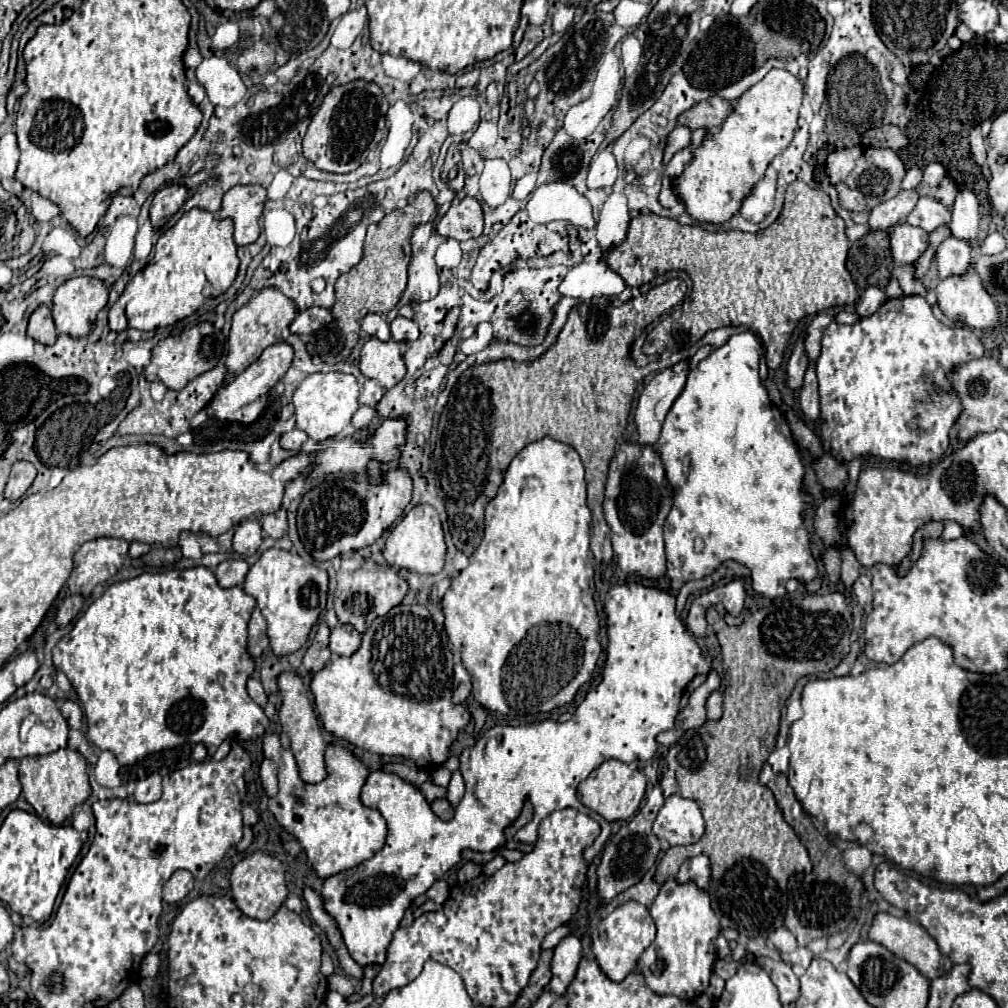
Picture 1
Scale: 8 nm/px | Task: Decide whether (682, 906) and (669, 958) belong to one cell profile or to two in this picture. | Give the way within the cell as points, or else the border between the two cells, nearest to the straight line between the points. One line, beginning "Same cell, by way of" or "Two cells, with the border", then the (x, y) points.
Same cell, by way of (669, 930)

